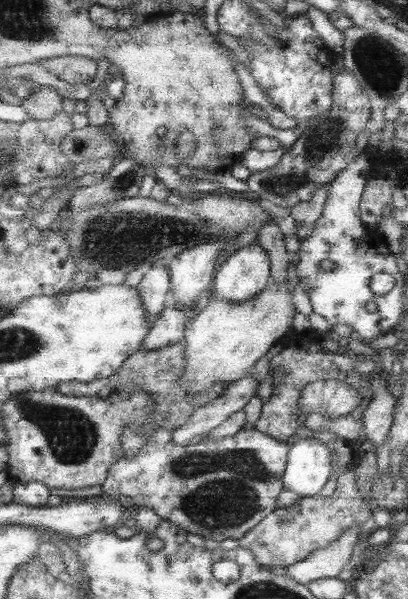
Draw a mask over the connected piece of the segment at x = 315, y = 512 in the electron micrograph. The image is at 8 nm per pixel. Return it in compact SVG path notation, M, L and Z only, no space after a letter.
M346 472L337 479L335 491L330 496L316 495L300 497L293 505L277 508L253 531L249 531L239 546L251 550L256 560L265 567L292 566L306 560L319 548L328 547L342 538L342 534L356 524L362 524L372 517L372 506L358 491L356 473Z

